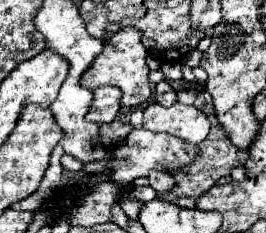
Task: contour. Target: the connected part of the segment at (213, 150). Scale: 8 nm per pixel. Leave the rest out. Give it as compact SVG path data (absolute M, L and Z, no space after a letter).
M202 94L198 96L196 108L200 108L200 110L210 118L212 130L208 132L206 140L198 146L198 148L200 148L200 156L196 156L196 160L194 160L192 164L188 164L188 168L180 168L180 172L170 172L170 174L174 176L174 180L176 180L172 192L164 192L164 194L158 194L158 196L156 196L158 200L168 200L168 202L172 202L172 204L178 204L180 208L194 208L198 196L202 196L208 188L212 188L212 186L218 182L218 178L228 176L232 168L240 166L240 164L248 158L248 152L246 152L246 150L236 148L236 146L228 140L224 128L222 128L222 126L218 124L218 120L216 120L214 104L212 104L212 98L210 98L208 94L206 94L206 96L202 96Z

